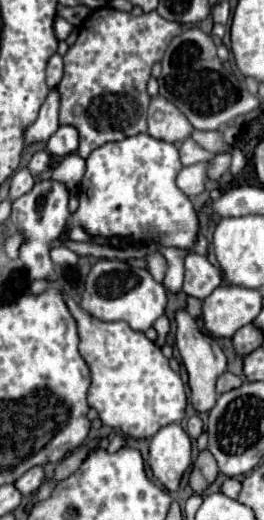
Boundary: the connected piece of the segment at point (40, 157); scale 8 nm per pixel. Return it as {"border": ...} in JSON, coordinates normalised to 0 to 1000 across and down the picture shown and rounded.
{"border":[[[136,290],[136,294],[121,298],[114,313],[106,313],[114,333],[121,333],[121,337],[144,337],[144,333],[174,329],[182,317],[189,317],[189,306],[197,306],[197,302],[189,302],[174,290]]]}

